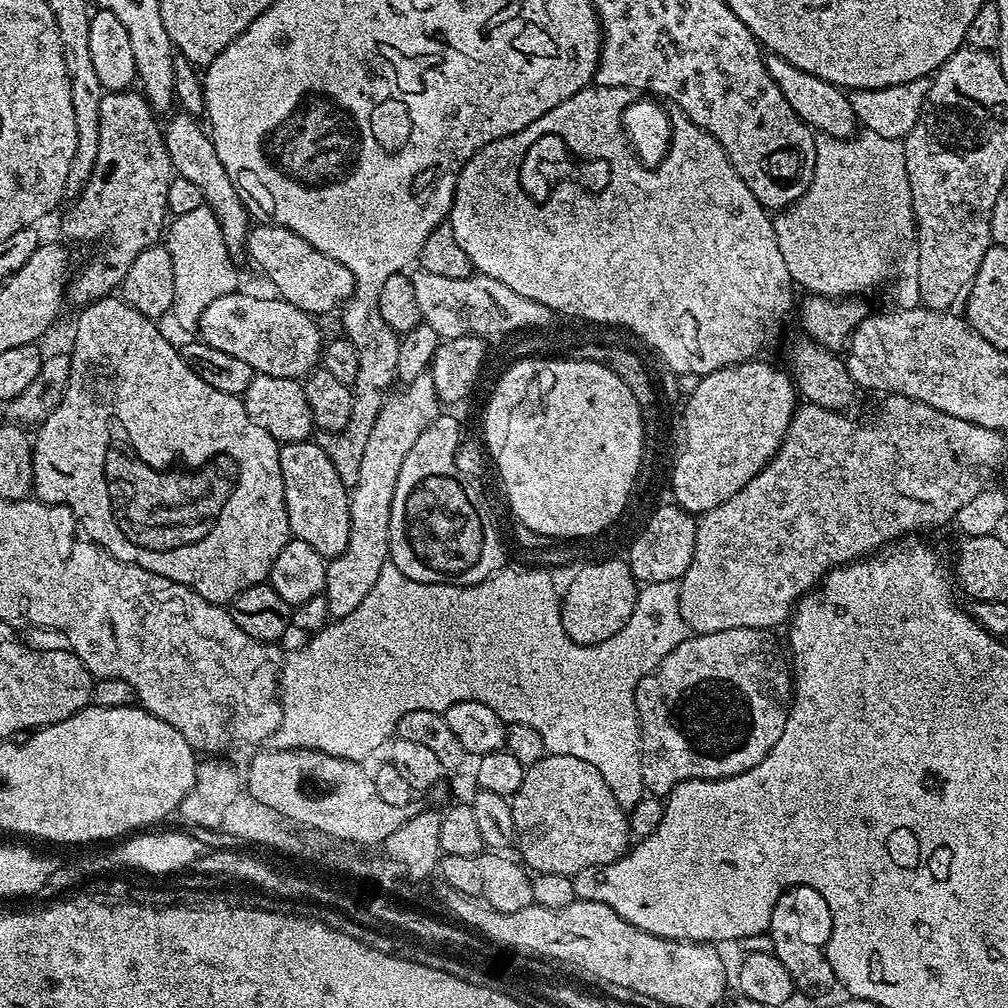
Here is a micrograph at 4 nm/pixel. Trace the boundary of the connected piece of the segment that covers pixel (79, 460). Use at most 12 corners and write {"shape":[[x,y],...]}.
{"shape":[[119,295],[79,309],[35,499],[227,605],[280,444]]}

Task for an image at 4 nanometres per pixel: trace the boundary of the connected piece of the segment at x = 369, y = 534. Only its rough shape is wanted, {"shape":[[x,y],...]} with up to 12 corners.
{"shape":[[431,375],[389,395],[358,452],[350,540],[327,561],[332,618],[389,563],[410,446],[442,412]]}

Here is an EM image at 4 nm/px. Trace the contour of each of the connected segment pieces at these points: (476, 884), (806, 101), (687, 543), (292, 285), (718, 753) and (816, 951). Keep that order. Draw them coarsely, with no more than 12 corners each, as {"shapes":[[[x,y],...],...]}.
{"shapes":[[[508,854],[441,855],[451,891],[499,912],[533,904],[532,876]],[[765,55],[790,110],[813,133],[856,135],[845,89]],[[659,505],[626,553],[641,585],[679,581],[697,517]],[[277,224],[249,231],[246,256],[309,314],[347,305],[342,262]],[[763,628],[688,639],[636,687],[644,786],[758,766],[794,687]],[[801,884],[771,905],[771,951],[799,995],[837,987],[830,906]]]}

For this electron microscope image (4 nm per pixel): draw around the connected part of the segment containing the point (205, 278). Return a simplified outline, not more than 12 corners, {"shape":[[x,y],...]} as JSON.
{"shape":[[213,210],[166,228],[171,319],[195,329],[238,276]]}

